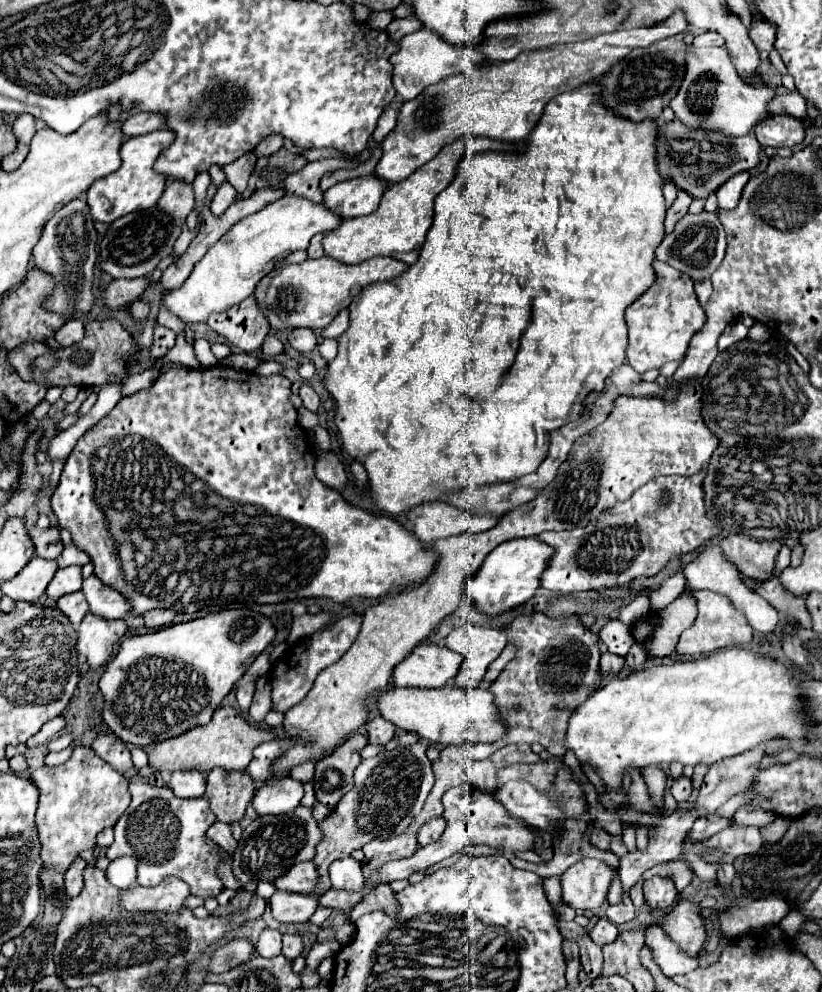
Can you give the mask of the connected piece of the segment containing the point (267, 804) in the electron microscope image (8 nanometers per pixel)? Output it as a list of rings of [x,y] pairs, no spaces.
[[[283,776],[281,780],[269,780],[261,784],[251,800],[253,808],[259,816],[263,814],[287,814],[293,808],[299,806],[305,790],[299,780],[293,780],[291,776]]]

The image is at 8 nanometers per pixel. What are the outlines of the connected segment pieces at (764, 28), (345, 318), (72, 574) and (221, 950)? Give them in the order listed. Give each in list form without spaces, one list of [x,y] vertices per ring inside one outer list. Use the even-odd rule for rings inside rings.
[[[759,22],[749,30],[749,36],[753,40],[753,44],[759,50],[773,50],[773,42],[775,42],[775,28],[769,22]]]
[[[341,312],[341,314],[337,314],[337,318],[321,332],[321,336],[323,336],[323,338],[339,338],[339,336],[347,330],[347,326],[349,326],[349,312]]]
[[[67,566],[67,568],[59,568],[57,570],[57,576],[53,576],[53,580],[49,582],[49,588],[47,588],[47,596],[57,600],[65,594],[71,594],[71,592],[77,592],[81,590],[81,582],[83,582],[83,576],[81,576],[81,566]]]
[[[247,938],[231,940],[231,942],[219,946],[217,950],[213,950],[213,954],[209,958],[207,972],[211,972],[211,974],[229,972],[231,968],[247,962],[253,952],[255,952],[255,944],[249,942]]]

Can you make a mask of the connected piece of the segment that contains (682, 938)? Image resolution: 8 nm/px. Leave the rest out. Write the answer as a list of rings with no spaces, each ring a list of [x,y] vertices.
[[[681,900],[667,916],[657,922],[689,956],[697,956],[705,942],[705,928],[699,918],[697,906]]]

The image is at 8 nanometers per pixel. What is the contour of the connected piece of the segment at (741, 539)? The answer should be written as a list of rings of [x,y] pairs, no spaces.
[[[731,534],[719,544],[725,556],[745,576],[767,580],[773,574],[775,558],[787,540],[755,540],[745,534]]]

